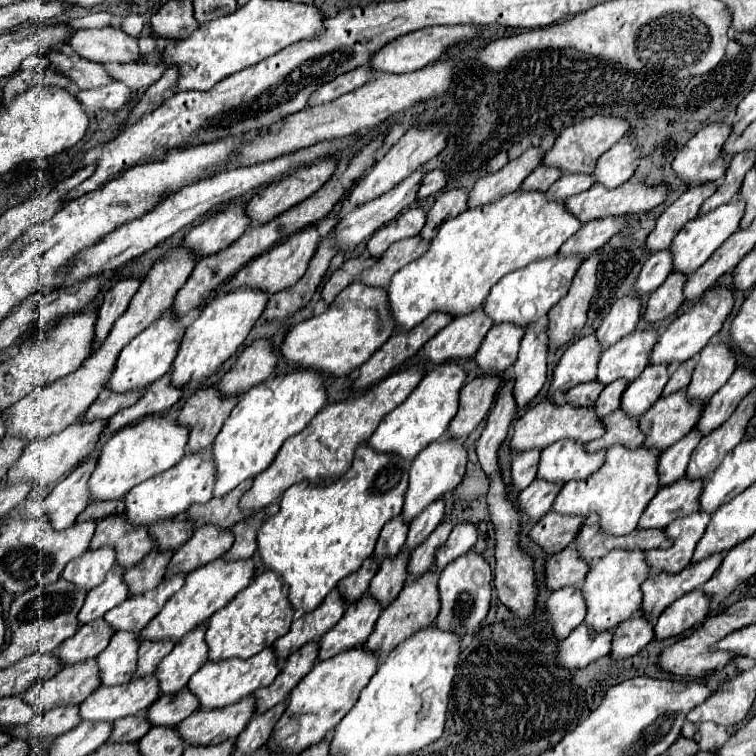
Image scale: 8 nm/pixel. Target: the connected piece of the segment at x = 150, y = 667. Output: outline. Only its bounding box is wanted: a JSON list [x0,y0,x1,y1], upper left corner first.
[136,639,174,677]

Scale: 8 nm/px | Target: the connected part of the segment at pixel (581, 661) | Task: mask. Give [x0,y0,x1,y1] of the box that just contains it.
[558,623,612,669]

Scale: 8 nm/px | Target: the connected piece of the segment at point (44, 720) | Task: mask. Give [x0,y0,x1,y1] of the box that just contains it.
[30,705,82,737]

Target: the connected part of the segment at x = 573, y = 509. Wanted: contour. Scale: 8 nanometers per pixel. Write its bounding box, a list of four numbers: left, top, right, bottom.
[552,445,660,535]

